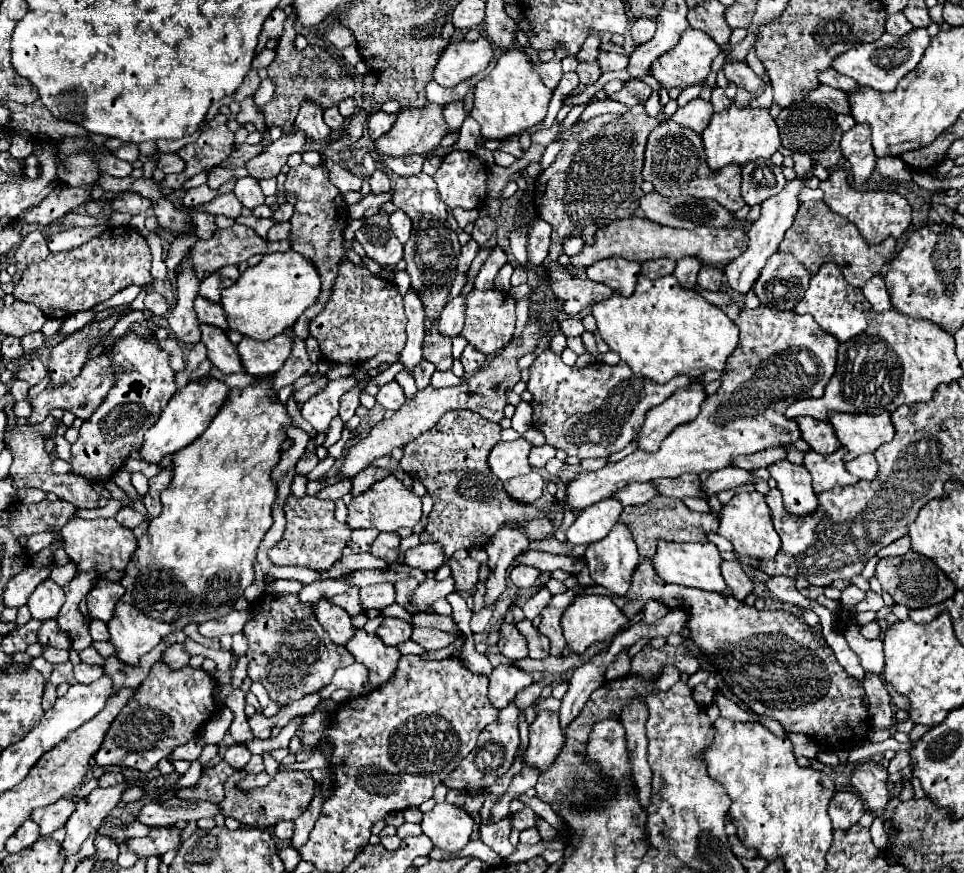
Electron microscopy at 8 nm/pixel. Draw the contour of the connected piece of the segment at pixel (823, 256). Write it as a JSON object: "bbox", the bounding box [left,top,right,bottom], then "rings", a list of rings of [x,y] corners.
{"bbox":[778,200,896,288],"rings":[[[822,200],[800,204],[794,224],[786,232],[782,244],[778,246],[778,252],[794,254],[794,258],[810,274],[816,274],[824,262],[836,262],[838,268],[842,270],[846,282],[856,288],[862,288],[870,278],[882,274],[882,270],[892,260],[894,250],[896,250],[896,242],[892,238],[888,238],[888,242],[882,242],[878,246],[868,246],[864,242],[864,238],[860,236],[858,228],[852,222],[846,222],[838,214],[834,214]]]}

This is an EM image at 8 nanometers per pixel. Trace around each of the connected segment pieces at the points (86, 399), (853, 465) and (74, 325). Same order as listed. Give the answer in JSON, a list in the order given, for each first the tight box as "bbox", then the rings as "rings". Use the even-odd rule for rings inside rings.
[{"bbox":[28,354,114,424],"rings":[[[100,354],[92,360],[88,360],[80,372],[78,378],[74,378],[74,382],[68,382],[68,384],[62,384],[62,386],[48,386],[42,394],[38,394],[36,398],[32,398],[32,406],[34,406],[34,412],[32,416],[28,418],[28,424],[34,424],[34,422],[42,422],[42,418],[48,416],[48,412],[52,408],[62,408],[62,410],[70,410],[74,412],[78,418],[82,420],[88,420],[94,410],[102,404],[106,392],[110,390],[110,386],[114,384],[114,376],[112,376],[112,368],[110,368],[110,360],[106,358],[106,354]]]},{"bbox":[846,454,878,482],"rings":[[[864,454],[862,458],[854,458],[850,462],[846,462],[846,470],[854,476],[858,476],[860,480],[868,480],[872,482],[878,476],[878,462],[872,454]]]},{"bbox":[61,310,96,336],"rings":[[[92,310],[80,311],[77,314],[73,314],[65,318],[61,335],[63,336],[64,333],[72,333],[95,319],[96,313]]]}]

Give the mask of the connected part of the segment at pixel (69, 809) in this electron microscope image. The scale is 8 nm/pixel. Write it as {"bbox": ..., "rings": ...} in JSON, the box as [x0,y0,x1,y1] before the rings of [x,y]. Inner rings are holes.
{"bbox":[30,798,74,836],"rings":[[[62,798],[46,808],[34,810],[30,818],[40,826],[42,836],[50,836],[54,830],[58,830],[66,824],[66,820],[72,816],[72,812],[74,812],[74,800]]]}

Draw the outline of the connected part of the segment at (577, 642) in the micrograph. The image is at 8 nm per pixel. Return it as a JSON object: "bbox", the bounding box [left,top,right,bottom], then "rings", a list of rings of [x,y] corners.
{"bbox":[562,594,628,654],"rings":[[[596,594],[574,596],[572,604],[562,614],[562,628],[564,628],[566,644],[576,654],[584,654],[592,644],[606,642],[616,632],[620,632],[626,624],[628,624],[628,618],[618,610],[618,606],[612,602],[612,598],[596,596]]]}

